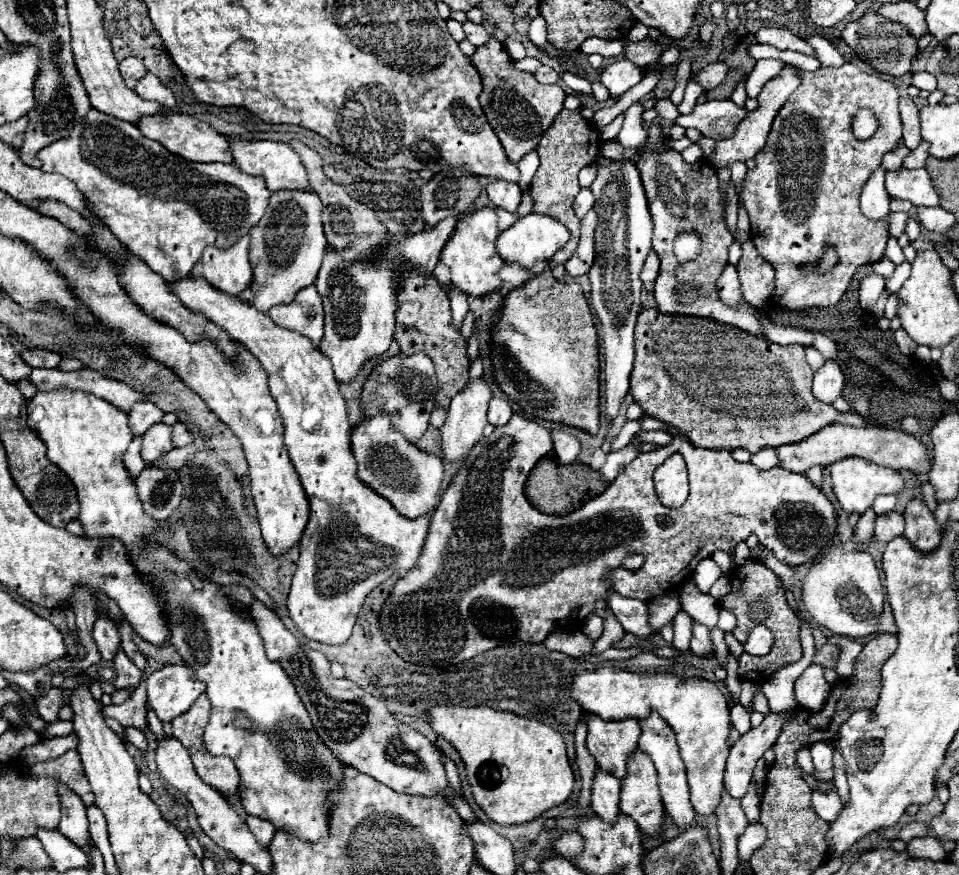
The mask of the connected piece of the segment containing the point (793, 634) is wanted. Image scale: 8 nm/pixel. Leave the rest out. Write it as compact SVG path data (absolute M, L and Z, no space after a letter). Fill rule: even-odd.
M752 560L750 564L744 564L740 568L734 568L734 574L730 578L732 582L732 590L730 594L726 594L720 604L724 608L728 608L730 612L734 612L738 624L734 628L734 636L740 644L744 644L748 640L748 634L750 630L756 626L756 624L762 624L766 628L770 628L776 636L776 642L774 642L774 648L772 648L772 654L768 656L748 656L744 654L740 658L740 678L746 678L746 680L766 680L770 678L778 668L786 666L786 664L792 664L792 662L798 662L802 658L802 644L800 644L800 620L796 618L796 614L790 610L788 602L786 602L786 596L784 596L784 590L782 590L782 584L778 580L778 576L766 568L764 564L760 564L758 560Z

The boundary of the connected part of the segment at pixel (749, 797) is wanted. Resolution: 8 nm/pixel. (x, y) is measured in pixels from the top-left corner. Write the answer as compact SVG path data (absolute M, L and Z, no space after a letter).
M754 779L751 780L749 788L748 794L740 802L742 802L742 808L744 808L750 824L756 824L760 820L760 798L756 794L756 781Z

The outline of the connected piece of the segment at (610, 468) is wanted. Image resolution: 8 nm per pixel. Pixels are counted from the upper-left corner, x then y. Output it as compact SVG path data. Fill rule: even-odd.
M634 438L628 446L624 446L622 450L616 450L616 452L610 452L606 456L606 464L604 468L600 470L606 480L614 480L638 454L640 454L640 446L642 446L642 440L640 438Z

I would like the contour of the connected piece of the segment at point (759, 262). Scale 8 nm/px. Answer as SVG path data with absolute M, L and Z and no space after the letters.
M750 240L742 244L742 252L736 270L742 288L746 288L746 300L756 308L766 310L774 292L774 268L756 252L756 246Z

